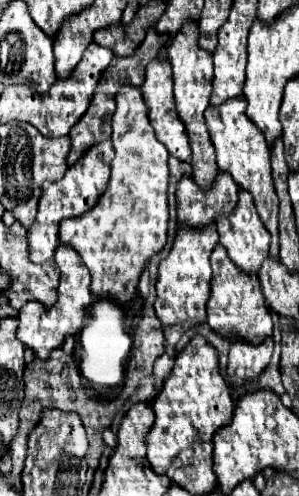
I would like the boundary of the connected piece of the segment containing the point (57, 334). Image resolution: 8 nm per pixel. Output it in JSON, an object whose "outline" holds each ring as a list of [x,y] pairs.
{"outline":[[[60,244],[56,248],[54,260],[62,272],[58,286],[58,302],[48,310],[40,302],[28,302],[20,310],[20,318],[18,318],[18,340],[26,348],[30,348],[34,356],[40,360],[48,360],[48,354],[52,354],[52,350],[60,348],[68,336],[76,336],[80,332],[88,316],[88,308],[94,302],[90,294],[90,272],[80,260],[80,256],[76,256],[76,252],[70,246]]]}

